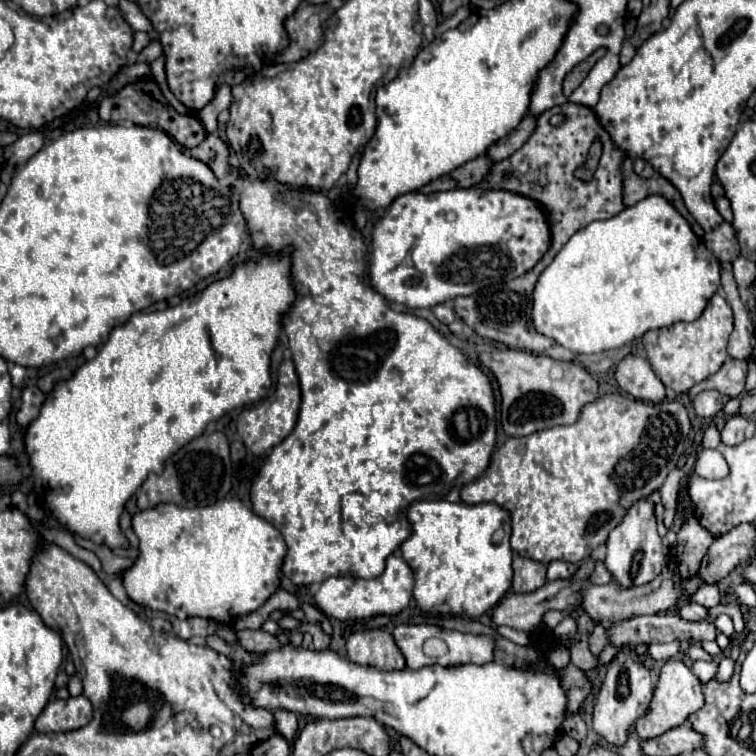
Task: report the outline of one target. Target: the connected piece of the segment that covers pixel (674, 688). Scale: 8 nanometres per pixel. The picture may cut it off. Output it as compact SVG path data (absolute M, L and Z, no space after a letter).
M671 659L661 669L661 677L659 677L657 689L653 693L653 701L649 705L649 713L641 721L637 721L635 729L643 741L655 739L655 737L667 733L669 729L683 725L691 713L695 713L703 707L703 703L705 703L705 699L703 699L703 689L701 689L699 679L691 673L691 669L683 661Z

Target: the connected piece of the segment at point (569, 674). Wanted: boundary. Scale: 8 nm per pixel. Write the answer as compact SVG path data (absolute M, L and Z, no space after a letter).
M569 663L563 671L563 685L567 689L567 715L577 713L577 709L581 707L581 703L585 701L585 697L591 693L593 685L589 681L589 677L585 675L585 671L577 669L573 663Z

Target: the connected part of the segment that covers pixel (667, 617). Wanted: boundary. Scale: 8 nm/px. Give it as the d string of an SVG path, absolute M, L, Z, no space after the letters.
M655 613L655 615L643 615L643 617L631 617L627 621L615 623L609 627L609 641L611 645L625 645L625 643L643 643L643 645L651 645L651 643L669 643L669 641L681 641L681 643L703 643L703 641L715 641L715 637L719 635L719 629L709 623L709 621L685 621L679 615L671 615L671 613Z

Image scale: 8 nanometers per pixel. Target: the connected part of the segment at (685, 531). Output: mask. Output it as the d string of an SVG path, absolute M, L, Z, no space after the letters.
M689 521L689 525L683 525L681 531L677 533L679 573L683 575L695 573L713 541L715 535L709 533L705 527L701 527L697 521Z

